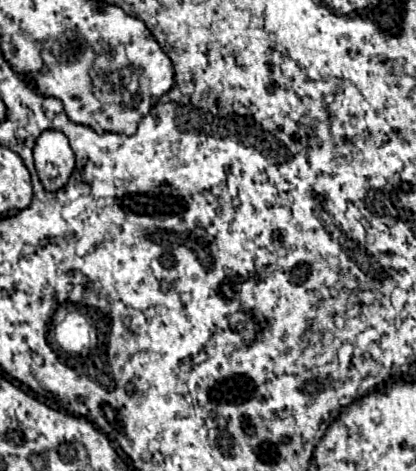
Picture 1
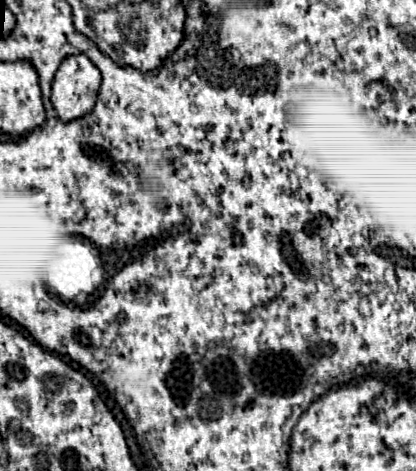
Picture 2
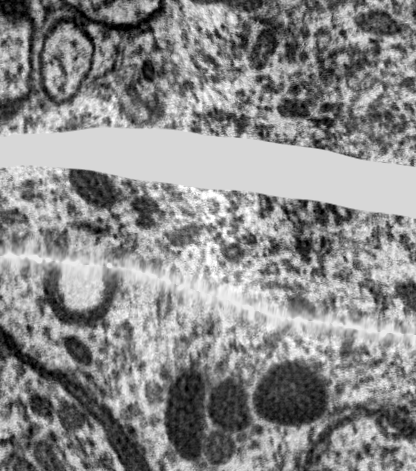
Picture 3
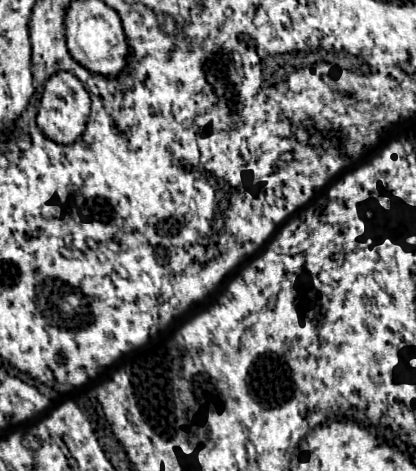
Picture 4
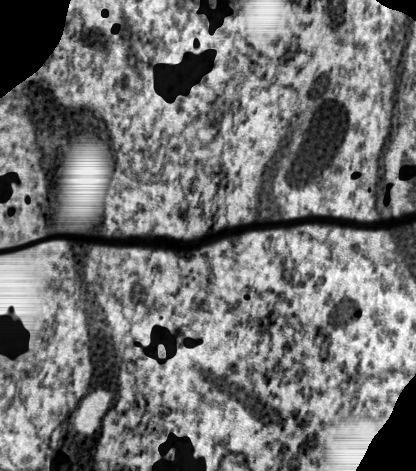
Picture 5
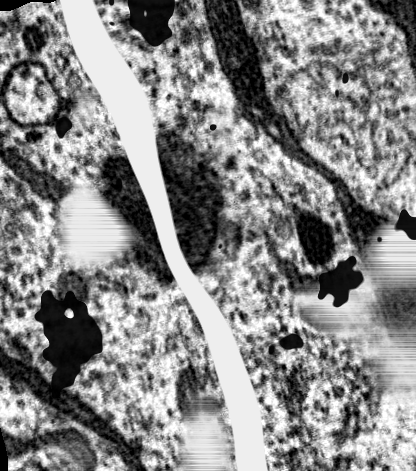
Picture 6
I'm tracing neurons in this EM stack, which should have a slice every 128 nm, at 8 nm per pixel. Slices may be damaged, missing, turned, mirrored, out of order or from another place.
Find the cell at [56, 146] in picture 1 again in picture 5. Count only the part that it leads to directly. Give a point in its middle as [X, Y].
[234, 470]

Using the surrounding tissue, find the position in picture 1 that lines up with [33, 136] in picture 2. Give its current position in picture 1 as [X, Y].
[19, 202]

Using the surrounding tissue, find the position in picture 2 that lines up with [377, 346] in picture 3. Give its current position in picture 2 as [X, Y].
[365, 325]

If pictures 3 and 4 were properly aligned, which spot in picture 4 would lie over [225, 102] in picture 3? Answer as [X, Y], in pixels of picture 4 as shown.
[226, 153]

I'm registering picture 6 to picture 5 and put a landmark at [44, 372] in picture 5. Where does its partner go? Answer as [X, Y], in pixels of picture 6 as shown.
[305, 79]

